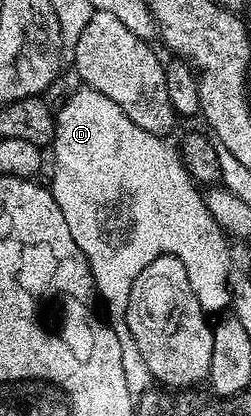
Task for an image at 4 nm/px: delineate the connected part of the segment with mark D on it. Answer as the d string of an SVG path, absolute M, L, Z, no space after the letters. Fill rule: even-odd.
M77 86L66 98L65 105L56 109L55 119L51 191L55 202L59 202L59 210L63 210L75 246L79 246L87 258L93 287L103 305L104 319L111 330L117 328L115 338L119 338L127 390L139 398L146 392L141 389L141 380L137 380L139 346L133 348L135 338L129 340L131 330L125 321L125 311L131 286L143 267L141 252L168 254L179 258L179 262L189 260L187 278L201 288L201 309L206 314L221 314L231 304L231 240L221 231L215 218L211 218L204 195L183 166L180 151L156 132L145 133L145 232L109 232L105 224L117 224L121 212L125 212L125 200L121 200L121 160L117 160L117 156L121 156L121 152L117 152L117 106L107 94Z

